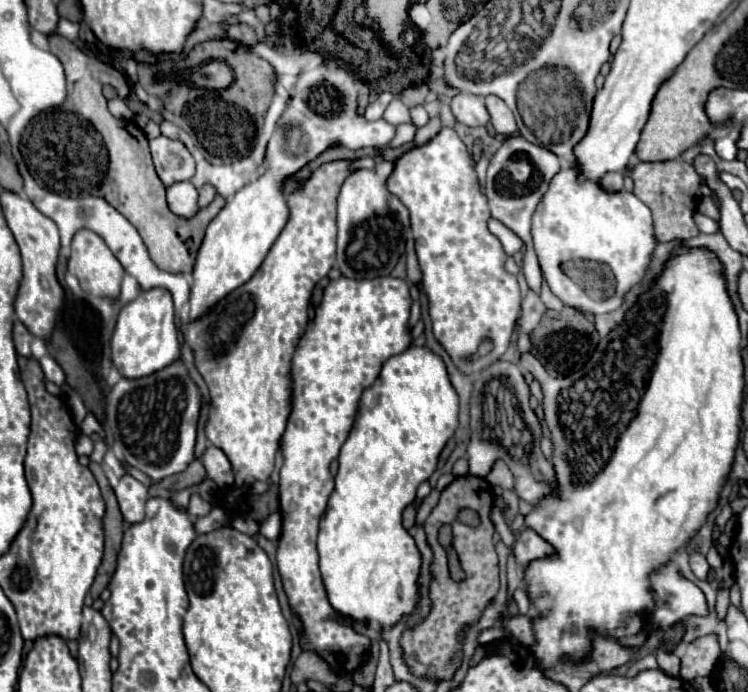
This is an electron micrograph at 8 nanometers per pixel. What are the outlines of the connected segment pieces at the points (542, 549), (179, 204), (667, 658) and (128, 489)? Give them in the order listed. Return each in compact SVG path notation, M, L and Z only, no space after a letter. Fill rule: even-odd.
M525 529L519 539L515 541L513 545L513 553L517 557L517 563L521 567L527 567L529 561L533 559L539 559L539 557L547 557L553 553L551 545L547 545L547 541L543 541L535 531L531 529Z
M183 181L179 185L171 185L171 189L167 189L167 203L169 203L169 209L177 217L191 219L199 211L197 189L189 181Z
M657 649L657 661L659 661L659 667L667 673L667 675L679 675L679 659L673 659L669 653Z
M123 475L119 485L115 487L115 495L125 523L141 523L145 517L147 487L133 479L131 475Z

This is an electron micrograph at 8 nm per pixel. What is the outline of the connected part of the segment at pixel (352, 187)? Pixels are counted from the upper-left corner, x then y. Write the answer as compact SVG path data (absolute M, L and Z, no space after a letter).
M377 161L373 169L353 171L337 197L337 267L351 279L373 279L393 271L405 251L405 233L409 231L409 211L397 195L389 193L387 177L393 163Z

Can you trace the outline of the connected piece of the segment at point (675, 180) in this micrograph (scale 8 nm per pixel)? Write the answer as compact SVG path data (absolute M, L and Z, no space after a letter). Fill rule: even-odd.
M681 159L663 163L637 163L631 171L635 183L633 193L651 209L653 213L653 235L657 241L681 241L697 235L697 225L693 221L693 211L697 205L697 193L701 177L695 173L693 165Z

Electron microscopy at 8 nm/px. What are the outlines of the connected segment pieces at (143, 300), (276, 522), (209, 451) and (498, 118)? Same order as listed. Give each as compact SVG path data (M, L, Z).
M167 289L143 291L135 301L119 311L115 333L111 339L111 359L117 371L127 379L141 379L179 359L179 341L175 327L175 309Z
M273 513L263 521L263 535L269 541L275 541L279 537L279 533L281 533L281 517L279 517L279 513Z
M207 447L205 453L201 455L201 463L205 465L207 469L207 477L215 481L217 487L221 489L227 489L233 485L235 481L235 475L231 471L231 463L227 461L225 453L217 447Z
M487 95L485 97L485 105L487 105L487 111L491 115L491 123L493 123L497 133L509 137L509 135L513 135L517 131L513 111L505 105L503 99L499 99L495 95Z

